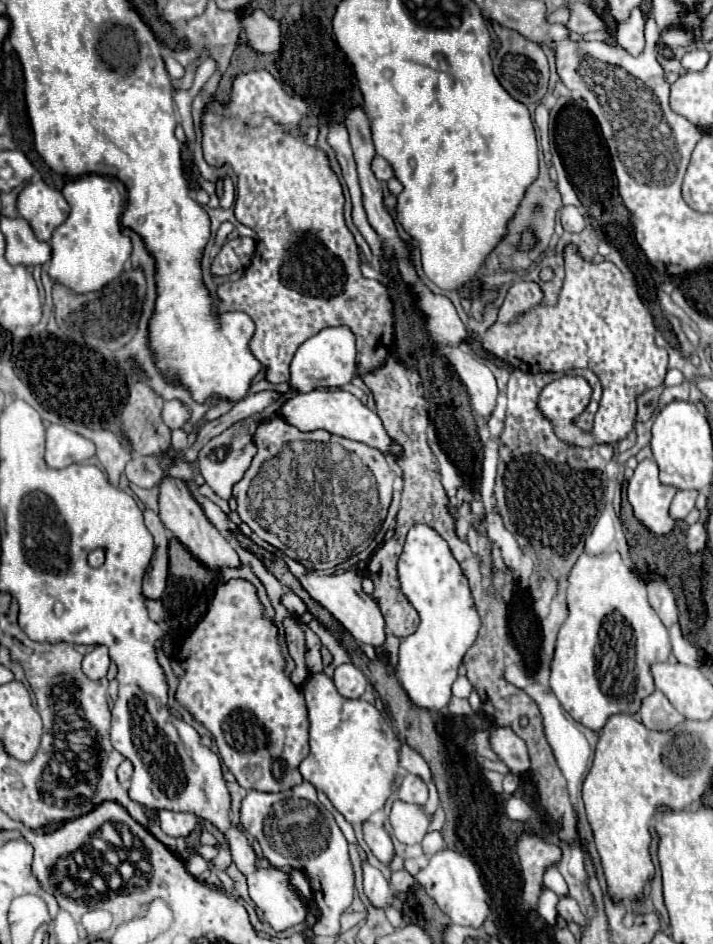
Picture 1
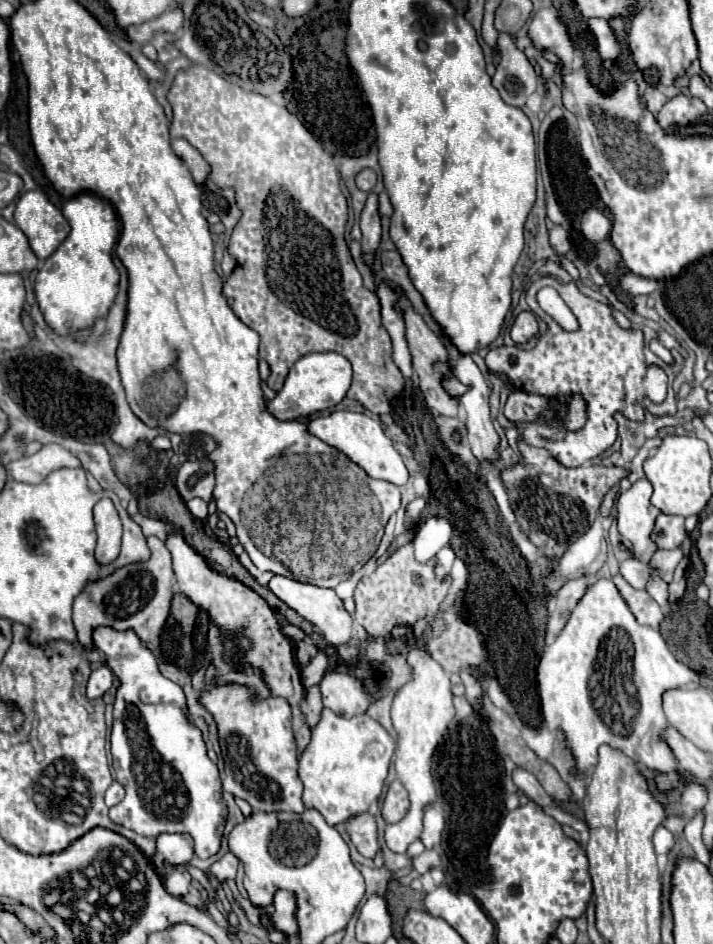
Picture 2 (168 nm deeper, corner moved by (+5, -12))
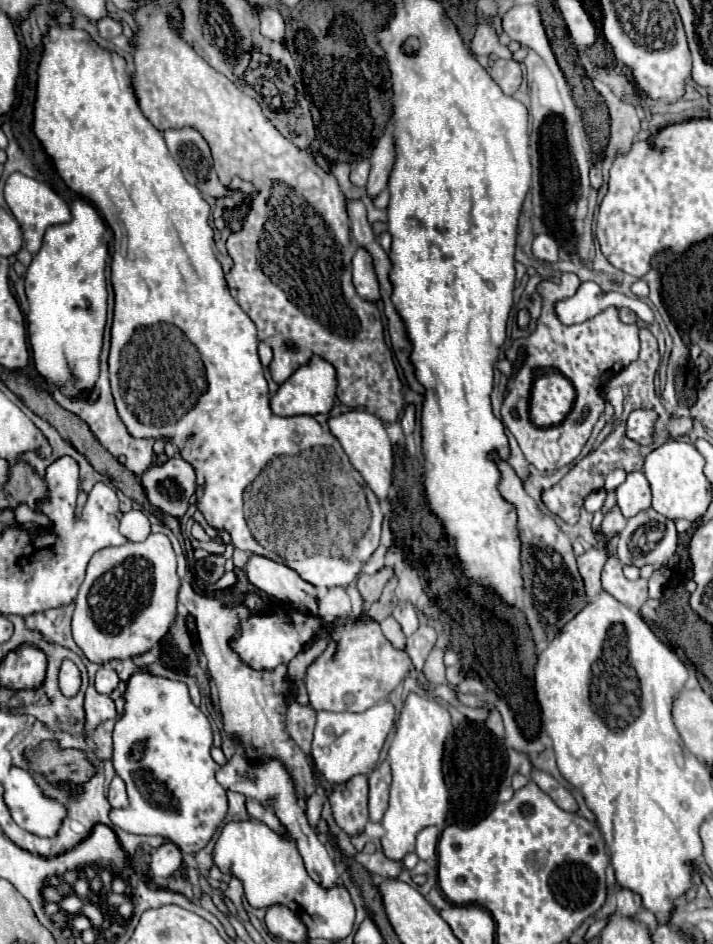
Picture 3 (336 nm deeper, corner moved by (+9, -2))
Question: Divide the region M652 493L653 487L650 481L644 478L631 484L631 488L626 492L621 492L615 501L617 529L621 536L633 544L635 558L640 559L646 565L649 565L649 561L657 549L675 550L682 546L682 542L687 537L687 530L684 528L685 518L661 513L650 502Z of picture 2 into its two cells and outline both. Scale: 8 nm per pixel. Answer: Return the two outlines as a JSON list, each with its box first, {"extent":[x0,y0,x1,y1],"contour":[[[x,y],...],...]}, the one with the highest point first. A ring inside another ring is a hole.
[{"extent":[615,478,661,565],"contour":[[[647,478],[640,479],[626,492],[619,494],[615,507],[617,511],[617,529],[621,536],[633,544],[635,558],[649,565],[657,547],[651,534],[654,522],[661,513],[650,502],[653,487]]]},{"extent":[651,513,687,551],"contour":[[[660,513],[654,522],[654,531],[651,534],[657,549],[668,551],[681,547],[687,537],[684,522],[685,518],[682,516]]]}]

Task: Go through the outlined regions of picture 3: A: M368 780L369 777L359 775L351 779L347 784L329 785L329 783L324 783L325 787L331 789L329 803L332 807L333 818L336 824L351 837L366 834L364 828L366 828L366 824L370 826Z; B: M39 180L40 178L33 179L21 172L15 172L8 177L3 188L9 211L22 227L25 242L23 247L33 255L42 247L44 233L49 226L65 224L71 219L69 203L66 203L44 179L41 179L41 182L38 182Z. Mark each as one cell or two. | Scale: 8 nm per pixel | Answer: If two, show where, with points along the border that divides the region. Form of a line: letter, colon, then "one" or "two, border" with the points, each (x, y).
A: one
B: one

